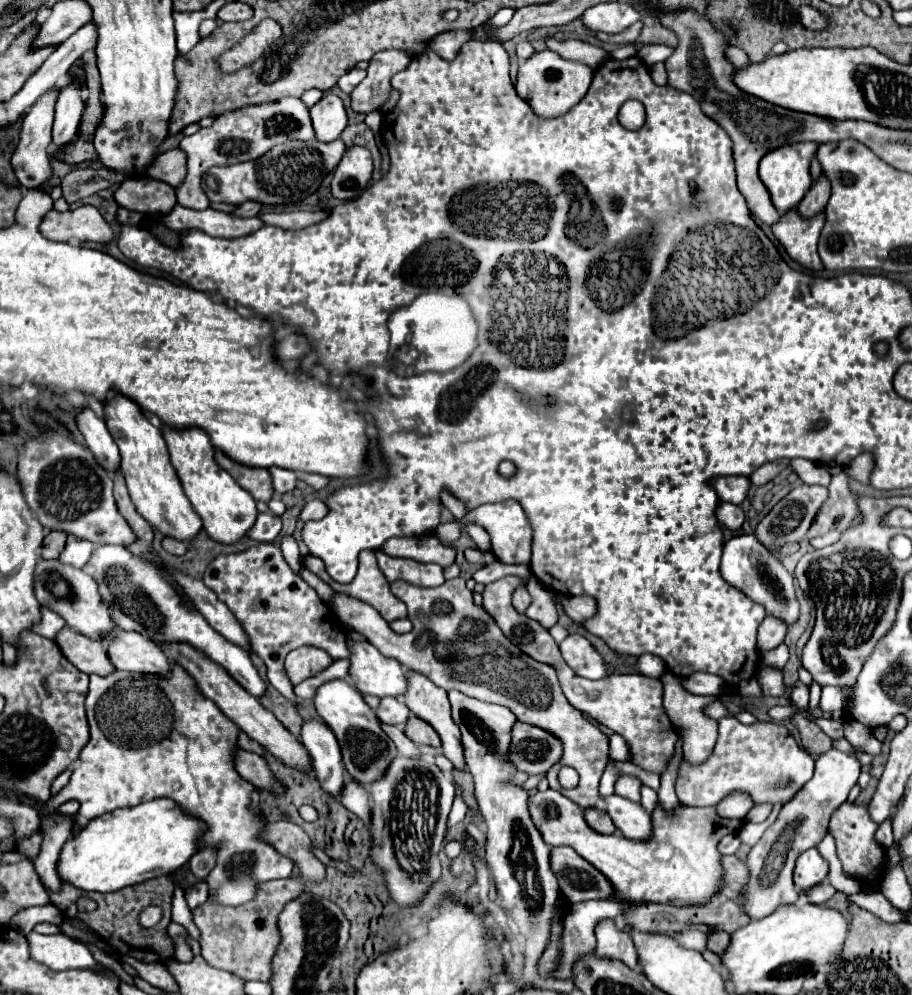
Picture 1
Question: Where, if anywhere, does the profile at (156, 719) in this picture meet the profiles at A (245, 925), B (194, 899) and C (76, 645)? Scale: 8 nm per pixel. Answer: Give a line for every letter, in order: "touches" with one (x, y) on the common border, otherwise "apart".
A: touches (252, 897)
B: touches (207, 887)
C: touches (103, 675)

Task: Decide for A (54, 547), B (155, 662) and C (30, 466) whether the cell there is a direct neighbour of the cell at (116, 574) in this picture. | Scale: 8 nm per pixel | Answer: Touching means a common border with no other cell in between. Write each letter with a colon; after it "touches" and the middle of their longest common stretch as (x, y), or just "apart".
A: apart
B: touches (139, 633)
C: touches (113, 544)

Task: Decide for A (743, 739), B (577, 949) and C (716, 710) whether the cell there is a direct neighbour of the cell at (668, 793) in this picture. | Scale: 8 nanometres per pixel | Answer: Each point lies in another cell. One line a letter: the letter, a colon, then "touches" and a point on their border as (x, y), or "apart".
A: touches (674, 782)
B: touches (668, 811)
C: apart

